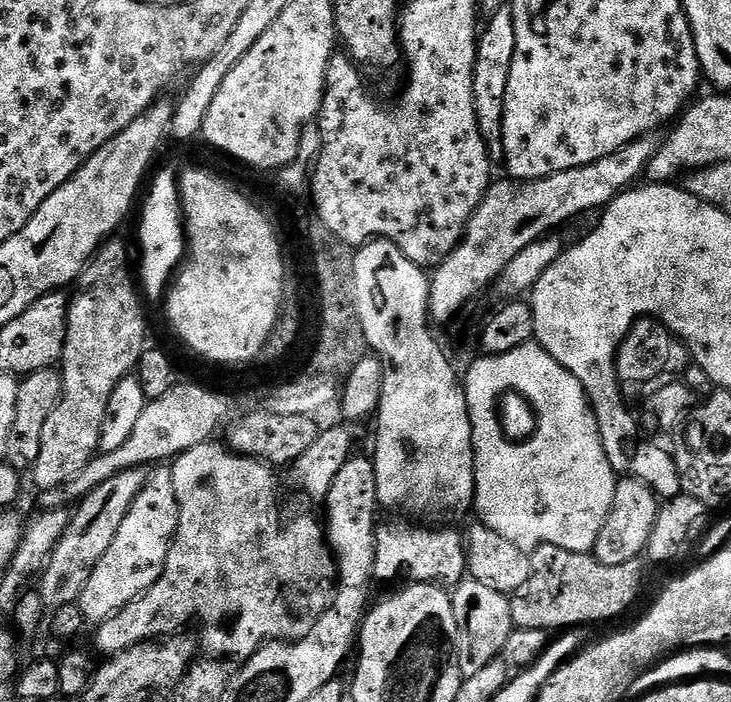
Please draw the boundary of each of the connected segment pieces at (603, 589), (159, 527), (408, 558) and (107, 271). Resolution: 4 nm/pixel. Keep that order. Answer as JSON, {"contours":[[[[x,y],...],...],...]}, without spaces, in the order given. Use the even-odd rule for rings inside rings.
{"contours":[[[[566,552],[562,559],[564,573],[561,576],[537,571],[526,586],[511,593],[510,614],[517,629],[572,630],[577,626],[593,626],[622,615],[640,596],[644,568],[639,559],[618,566],[606,566],[606,562],[587,552]]],[[[153,467],[144,488],[122,518],[122,526],[118,526],[118,534],[114,534],[110,550],[102,554],[102,562],[94,566],[82,589],[78,601],[79,615],[83,619],[85,616],[92,626],[99,626],[115,612],[137,600],[143,592],[150,590],[150,586],[154,586],[162,574],[177,526],[178,502],[174,498],[171,467]]],[[[408,522],[381,523],[376,529],[376,562],[374,576],[380,580],[396,580],[400,575],[409,576],[413,584],[434,584],[437,586],[455,586],[465,579],[468,571],[466,540],[452,526],[413,526]]],[[[117,238],[101,244],[99,252],[80,274],[80,293],[71,297],[64,349],[58,371],[62,390],[56,409],[42,426],[42,446],[38,462],[30,469],[37,489],[57,488],[73,480],[97,455],[102,438],[102,422],[114,386],[122,382],[139,365],[144,344],[144,312],[136,297],[138,288],[132,285],[128,269],[128,252]]]]}

